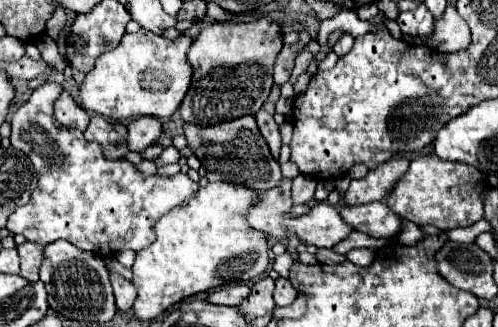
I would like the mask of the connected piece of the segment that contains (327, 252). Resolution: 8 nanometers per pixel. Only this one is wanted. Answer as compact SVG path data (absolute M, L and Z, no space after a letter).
M318 249L316 253L318 262L325 265L336 265L346 260L345 255L337 254L332 249Z

